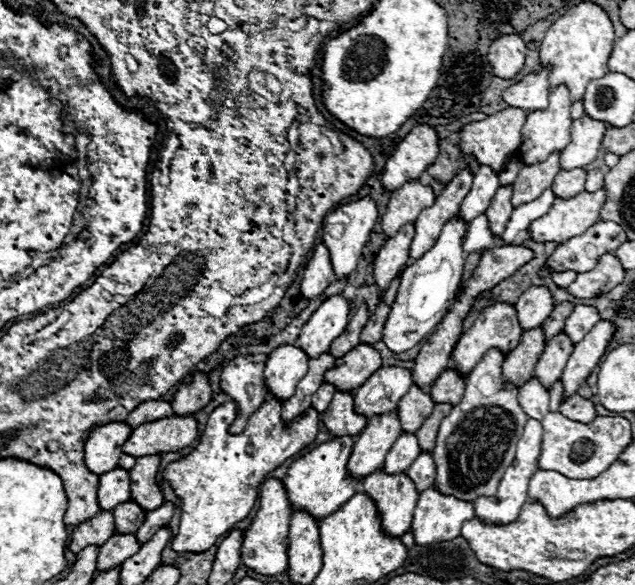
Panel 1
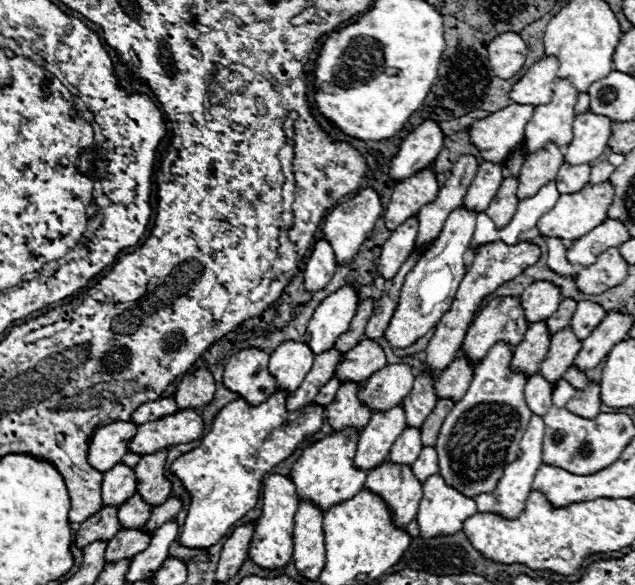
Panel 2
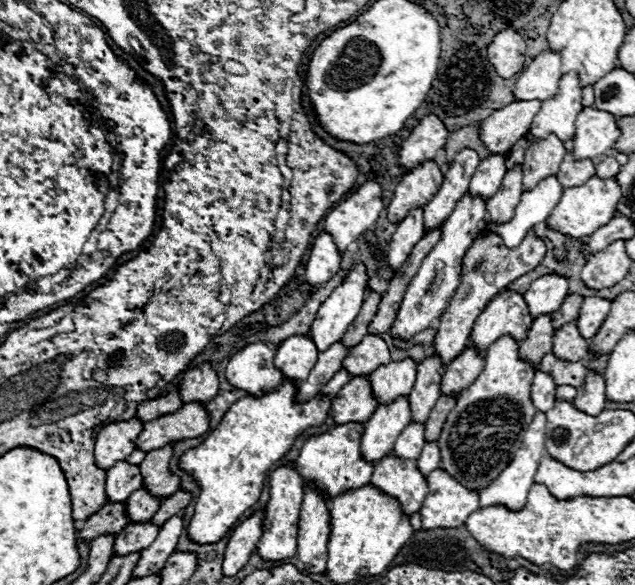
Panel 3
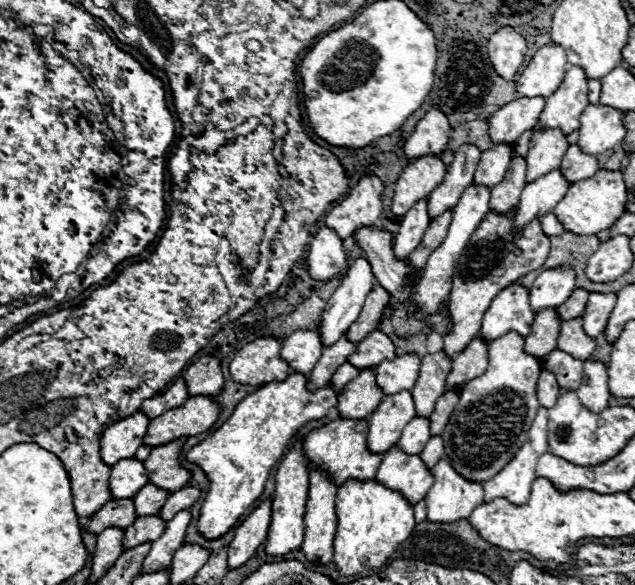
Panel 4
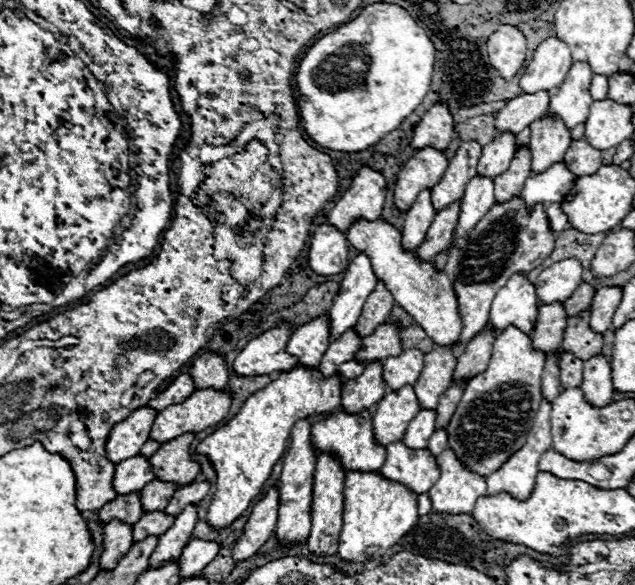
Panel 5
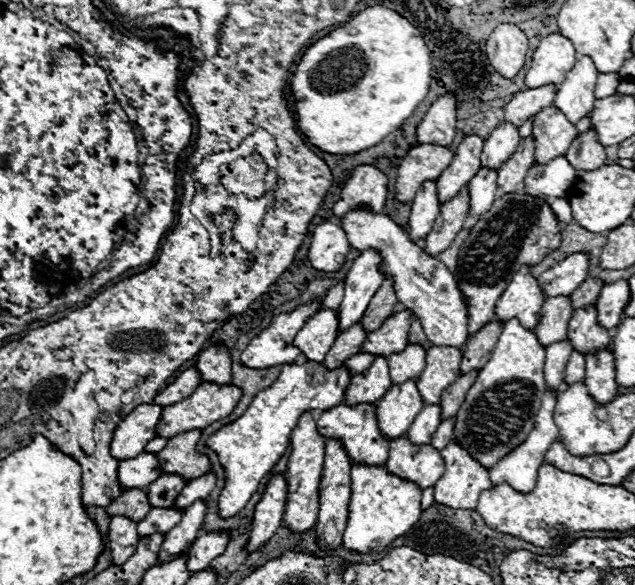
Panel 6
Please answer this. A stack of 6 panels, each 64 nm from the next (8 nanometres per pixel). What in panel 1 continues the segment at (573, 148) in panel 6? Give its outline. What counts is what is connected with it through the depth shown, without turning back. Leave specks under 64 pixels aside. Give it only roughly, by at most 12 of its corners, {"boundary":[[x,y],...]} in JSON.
{"boundary":[[584,168],[560,170],[552,184],[556,198],[570,198],[586,184]]}

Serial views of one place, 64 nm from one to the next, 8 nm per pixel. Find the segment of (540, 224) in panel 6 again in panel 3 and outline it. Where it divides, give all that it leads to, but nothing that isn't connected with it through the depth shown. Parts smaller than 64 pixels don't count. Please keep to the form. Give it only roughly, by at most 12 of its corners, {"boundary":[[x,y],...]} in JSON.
{"boundary":[[480,232],[440,318],[436,354],[450,364],[486,304],[534,270],[546,244],[518,248]]}

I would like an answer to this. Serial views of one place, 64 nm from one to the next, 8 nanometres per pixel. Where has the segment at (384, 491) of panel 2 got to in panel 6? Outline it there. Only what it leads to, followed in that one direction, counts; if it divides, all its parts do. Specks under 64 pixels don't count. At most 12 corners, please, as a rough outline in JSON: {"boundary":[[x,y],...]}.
{"boundary":[[390,442],[386,468],[434,486],[446,470],[440,450],[412,444]]}

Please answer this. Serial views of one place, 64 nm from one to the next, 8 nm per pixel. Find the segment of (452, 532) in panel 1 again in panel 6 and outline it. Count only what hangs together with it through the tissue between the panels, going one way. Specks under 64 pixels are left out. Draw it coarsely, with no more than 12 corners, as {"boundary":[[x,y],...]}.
{"boundary":[[456,440],[442,450],[446,472],[434,500],[476,508],[490,472]]}

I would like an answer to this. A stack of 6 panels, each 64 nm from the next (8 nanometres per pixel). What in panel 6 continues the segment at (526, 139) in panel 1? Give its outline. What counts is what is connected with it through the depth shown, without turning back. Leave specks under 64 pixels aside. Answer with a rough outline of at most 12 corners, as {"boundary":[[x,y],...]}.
{"boundary":[[590,56],[576,60],[554,104],[570,122],[592,112],[598,72]]}

